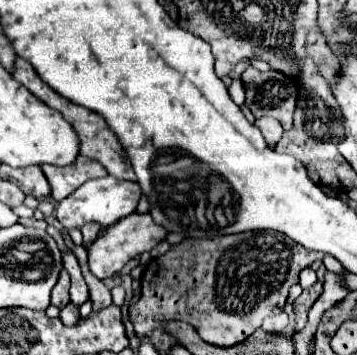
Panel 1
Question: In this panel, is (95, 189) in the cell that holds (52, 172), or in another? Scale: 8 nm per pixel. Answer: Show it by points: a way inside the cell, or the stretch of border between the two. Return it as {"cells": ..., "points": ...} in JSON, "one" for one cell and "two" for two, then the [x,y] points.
{"cells":"two","points":[[55,204],[73,194],[87,180],[102,178],[108,175]]}

